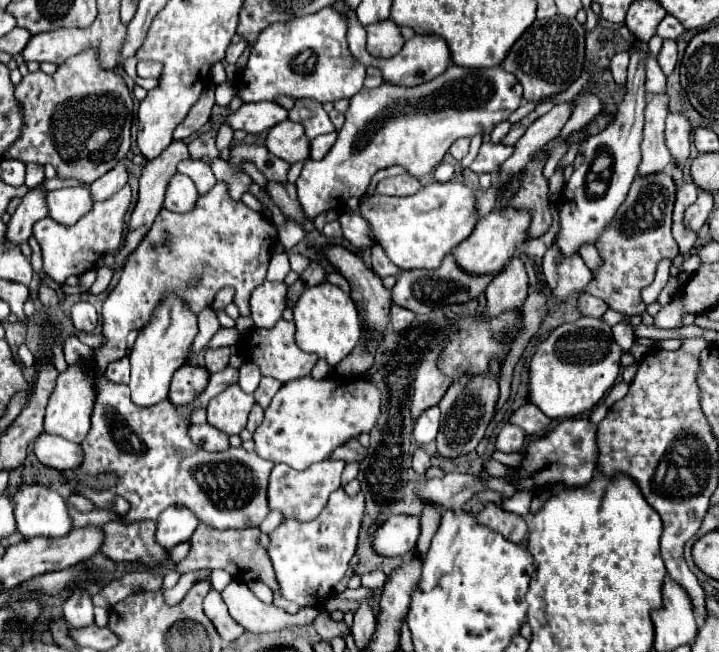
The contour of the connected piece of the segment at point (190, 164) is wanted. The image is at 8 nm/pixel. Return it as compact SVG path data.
M184 159L184 161L180 161L178 171L184 173L184 175L188 175L188 177L196 183L196 187L198 187L198 191L200 191L202 195L208 193L208 189L212 189L214 183L216 183L216 177L214 177L210 165L204 163L204 161Z

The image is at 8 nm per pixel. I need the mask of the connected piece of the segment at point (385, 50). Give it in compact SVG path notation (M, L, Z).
M392 19L366 25L366 33L368 33L366 49L374 57L384 57L384 59L394 57L396 53L400 53L402 45L404 45L400 29L396 27L396 23Z

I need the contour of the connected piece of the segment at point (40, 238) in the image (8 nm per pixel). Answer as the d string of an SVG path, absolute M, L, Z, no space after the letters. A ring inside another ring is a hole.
M130 185L122 187L114 197L106 201L94 203L92 211L86 213L76 225L66 227L50 217L40 219L34 225L34 237L42 247L42 259L44 259L44 273L52 277L56 283L64 283L70 275L82 275L88 269L96 267L96 261L104 257L106 253L112 253L122 243L122 231L124 231L124 215L132 201L132 189Z

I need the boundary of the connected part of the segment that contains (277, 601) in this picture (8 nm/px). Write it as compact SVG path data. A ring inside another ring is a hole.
M198 525L198 529L194 531L192 539L190 539L190 553L184 561L180 561L176 565L176 573L188 573L188 571L194 571L194 569L202 569L202 567L208 567L208 569L224 569L232 575L232 579L236 581L244 581L244 583L252 583L252 581L262 581L266 583L272 591L274 591L274 605L288 611L288 613L298 613L298 605L292 603L292 601L284 601L280 597L280 589L276 589L276 577L272 573L272 565L268 561L268 553L266 549L258 543L258 537L260 537L260 529L242 529L242 531L236 531L236 529L228 529L228 531L218 531L218 529L212 529L212 527L204 527L204 525Z

